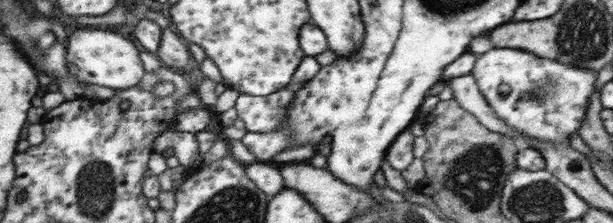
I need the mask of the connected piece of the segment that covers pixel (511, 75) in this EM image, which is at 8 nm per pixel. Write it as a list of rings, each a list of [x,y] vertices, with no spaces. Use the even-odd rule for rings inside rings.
[[[489,49],[479,55],[471,75],[497,118],[527,138],[569,144],[577,140],[579,124],[585,116],[587,101],[593,94],[597,73],[563,65],[551,59],[539,59],[517,49]]]

